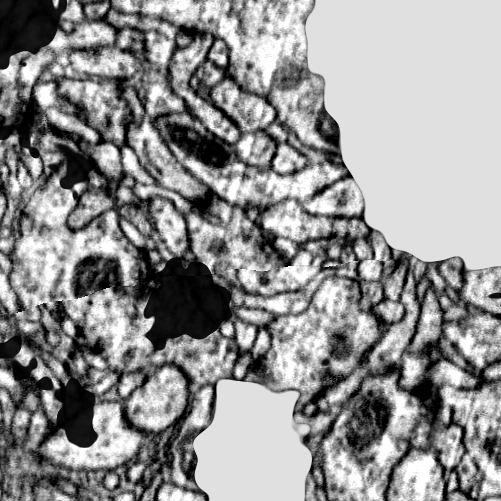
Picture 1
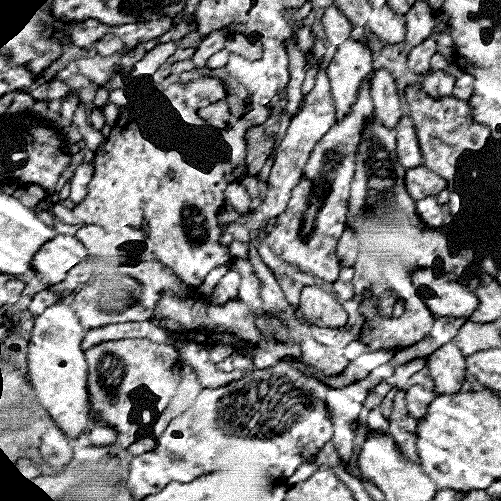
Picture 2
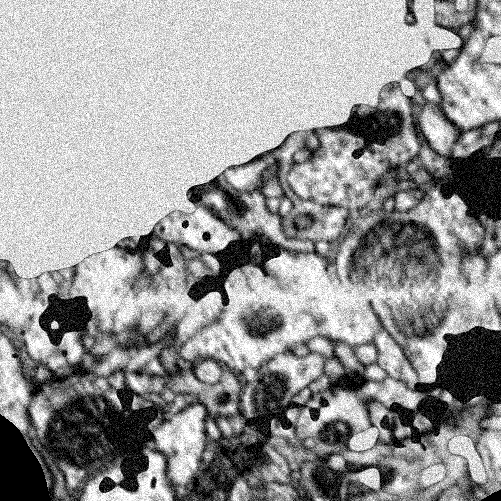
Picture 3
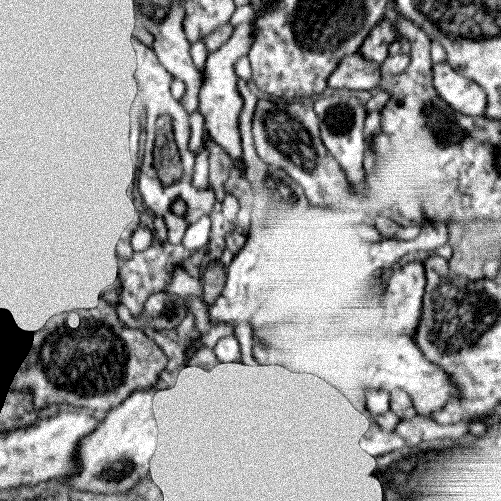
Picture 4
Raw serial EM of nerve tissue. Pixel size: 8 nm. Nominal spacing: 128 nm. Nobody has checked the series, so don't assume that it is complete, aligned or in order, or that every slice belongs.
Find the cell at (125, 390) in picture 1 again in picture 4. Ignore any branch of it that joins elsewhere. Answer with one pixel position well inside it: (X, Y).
(228, 350)

